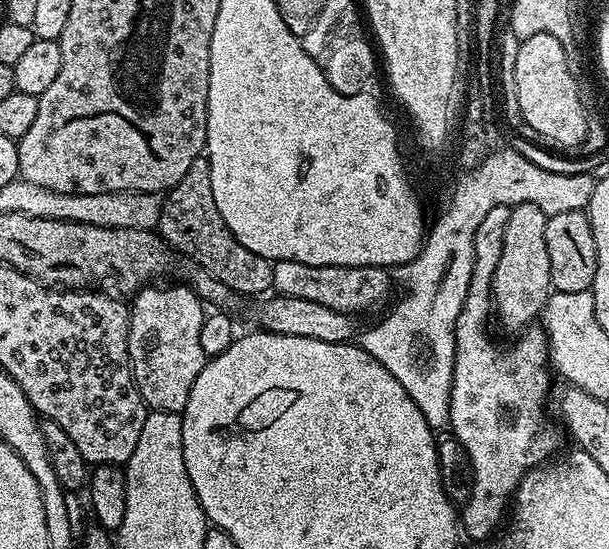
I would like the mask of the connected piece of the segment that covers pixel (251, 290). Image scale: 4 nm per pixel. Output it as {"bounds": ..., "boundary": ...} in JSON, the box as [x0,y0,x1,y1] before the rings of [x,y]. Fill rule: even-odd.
{"bounds":[157,157,272,297],"boundary":[[[206,157],[195,159],[185,177],[181,177],[181,181],[166,192],[157,231],[172,252],[180,251],[184,260],[197,264],[205,269],[205,273],[213,273],[221,285],[229,285],[229,289],[239,295],[263,297],[272,290],[272,260],[245,249],[245,245],[233,237],[229,225],[225,225],[217,209],[217,201],[213,201],[213,177]]]}

